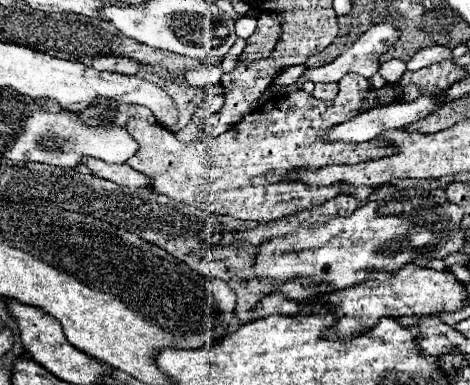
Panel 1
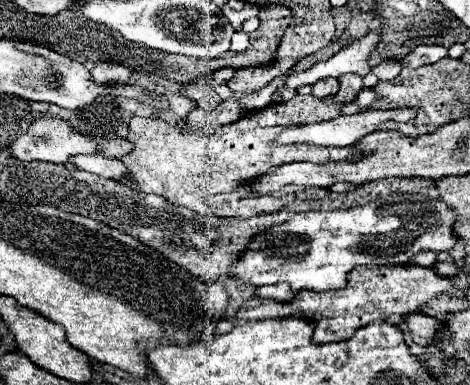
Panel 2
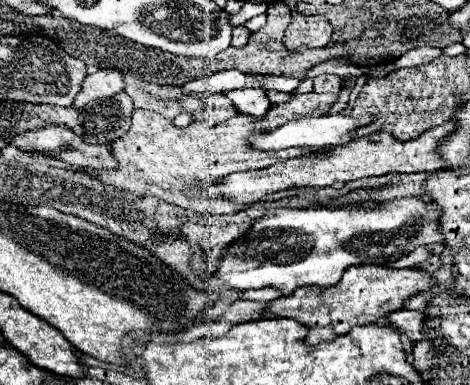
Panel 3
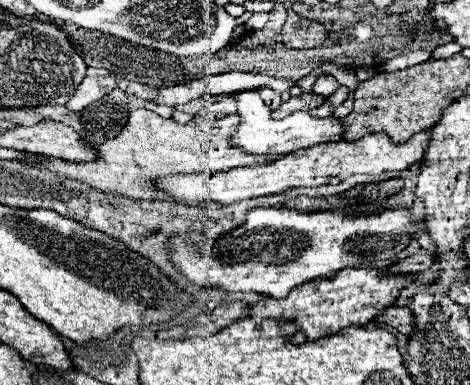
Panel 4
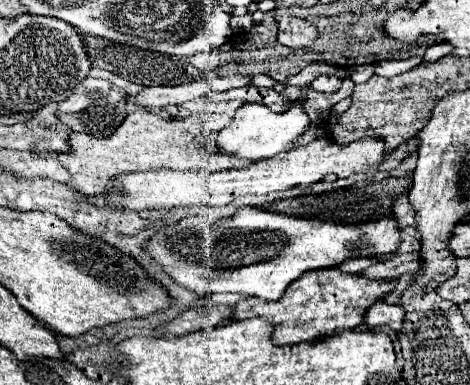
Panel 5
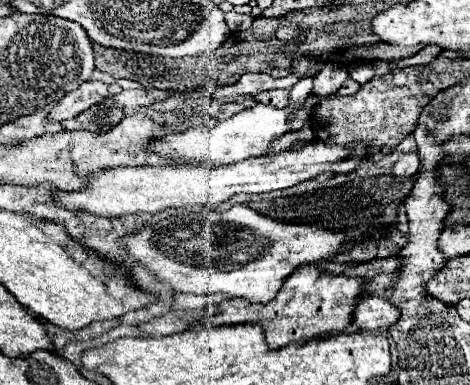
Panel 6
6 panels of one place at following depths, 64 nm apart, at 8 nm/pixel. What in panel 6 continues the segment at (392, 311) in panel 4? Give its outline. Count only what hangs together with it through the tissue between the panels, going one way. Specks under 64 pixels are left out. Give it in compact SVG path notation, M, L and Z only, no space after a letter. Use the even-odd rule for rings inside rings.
M366 292L356 300L352 312L352 324L360 330L386 330L398 318L400 312L394 308L394 304L388 304L386 300Z

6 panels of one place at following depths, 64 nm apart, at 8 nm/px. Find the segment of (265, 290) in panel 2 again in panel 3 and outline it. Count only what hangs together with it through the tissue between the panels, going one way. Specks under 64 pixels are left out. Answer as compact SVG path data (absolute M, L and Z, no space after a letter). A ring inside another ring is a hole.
M264 288L264 290L246 290L244 294L240 294L240 300L256 300L256 302L268 302L274 298L280 298L282 294L278 294L272 288Z

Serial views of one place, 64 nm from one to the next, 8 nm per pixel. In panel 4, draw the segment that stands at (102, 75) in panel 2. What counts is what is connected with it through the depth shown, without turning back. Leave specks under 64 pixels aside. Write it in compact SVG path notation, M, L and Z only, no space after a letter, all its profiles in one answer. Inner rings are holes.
M86 76L82 80L82 84L76 88L74 96L66 102L66 108L76 112L76 110L82 110L86 108L88 104L100 100L102 96L106 96L108 92L112 92L116 88L116 80L112 76L96 76L96 78L90 78Z

